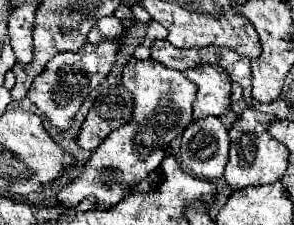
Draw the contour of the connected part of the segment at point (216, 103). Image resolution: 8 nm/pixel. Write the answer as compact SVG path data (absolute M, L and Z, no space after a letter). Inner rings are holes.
M199 66L197 70L183 72L189 80L193 80L199 88L195 104L193 104L193 120L201 120L207 116L225 116L231 108L231 78L221 70L221 66Z

